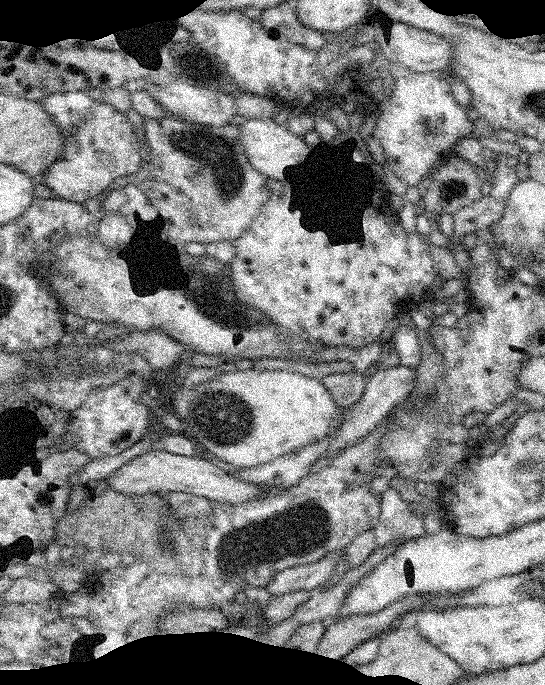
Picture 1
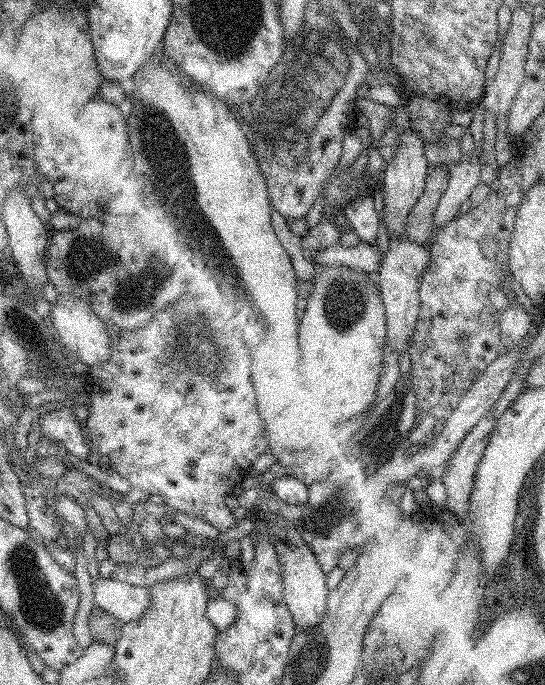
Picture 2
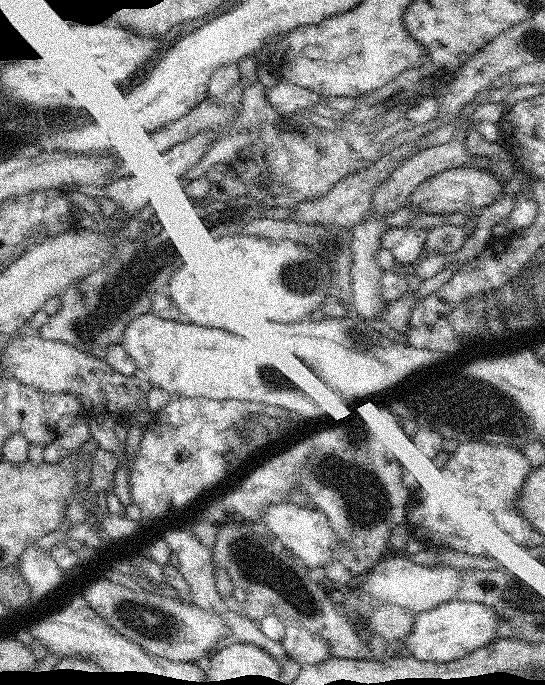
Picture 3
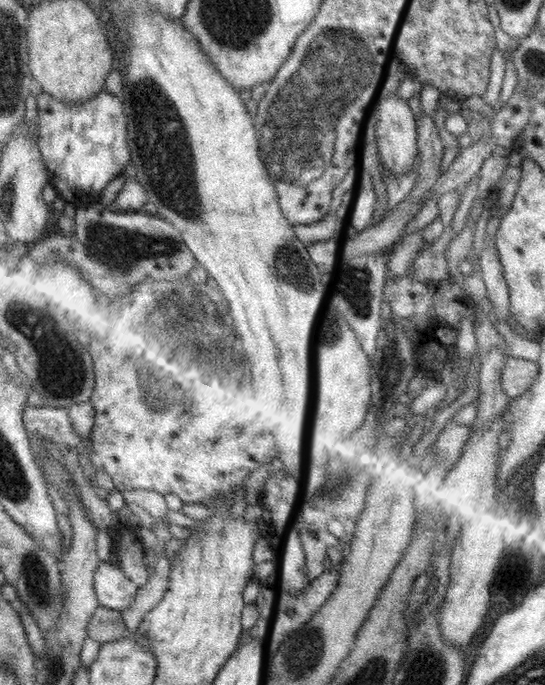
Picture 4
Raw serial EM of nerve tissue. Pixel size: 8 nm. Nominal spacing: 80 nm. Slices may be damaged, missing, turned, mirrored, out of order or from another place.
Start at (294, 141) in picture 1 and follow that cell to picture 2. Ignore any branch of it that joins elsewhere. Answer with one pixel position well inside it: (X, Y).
(83, 334)

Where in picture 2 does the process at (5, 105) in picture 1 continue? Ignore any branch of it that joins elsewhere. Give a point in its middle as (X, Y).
(55, 60)

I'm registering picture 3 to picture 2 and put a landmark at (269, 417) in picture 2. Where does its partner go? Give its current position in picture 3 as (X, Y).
(205, 384)

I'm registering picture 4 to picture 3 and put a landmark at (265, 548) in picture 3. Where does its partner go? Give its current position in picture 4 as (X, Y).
(71, 352)

